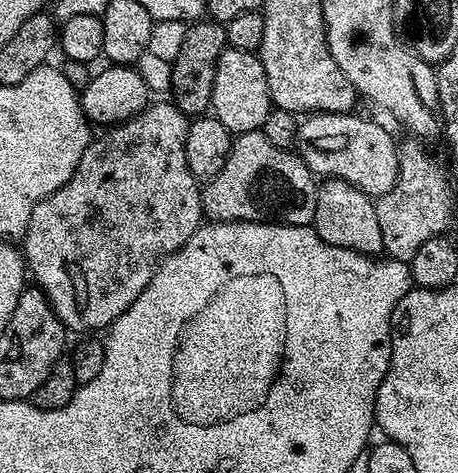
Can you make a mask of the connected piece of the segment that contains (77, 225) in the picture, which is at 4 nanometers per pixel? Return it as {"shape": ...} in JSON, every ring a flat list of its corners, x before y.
{"shape":[[166,103,166,105,148,104,142,112,134,117,107,128,104,132,107,133,103,137,95,136,91,140,90,146,84,151,84,155,78,164,78,170,68,179,68,183,64,183,55,193,48,195,40,203,36,203,36,207,32,211,32,219,28,219,28,227,24,234,24,242,26,241,24,256,28,273,33,284,44,291,44,295,53,305,60,323,66,326,67,330,99,329,102,331,109,327,117,317,124,315,124,311,128,311,128,307,132,307,136,295,140,295,140,291,144,291,144,287,148,287,148,283,159,265,167,257,171,257,180,247,184,247,184,243,188,243,191,235,198,230,199,225,203,224,200,182,192,175,186,154,186,136,189,126,190,121,186,114,181,113,173,103]]}

